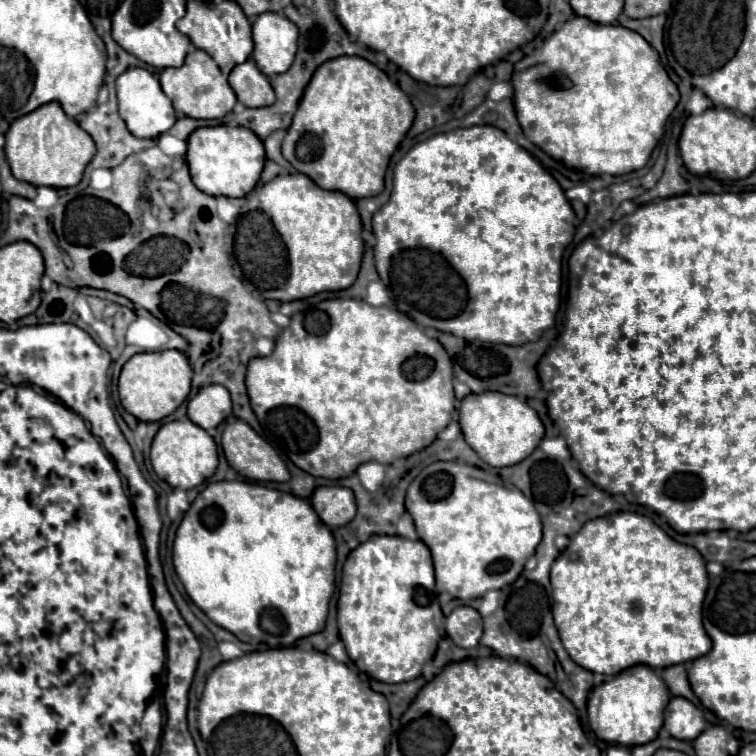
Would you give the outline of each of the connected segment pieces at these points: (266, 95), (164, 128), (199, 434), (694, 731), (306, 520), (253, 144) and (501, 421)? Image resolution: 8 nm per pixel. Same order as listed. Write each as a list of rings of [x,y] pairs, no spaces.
[[[248,58],[244,64],[236,66],[230,72],[228,82],[230,82],[232,90],[236,92],[236,98],[248,108],[270,106],[276,100],[268,78],[258,70],[258,66],[252,58]]]
[[[128,68],[116,78],[116,96],[118,96],[118,110],[126,128],[136,138],[156,138],[168,132],[176,122],[176,112],[172,108],[172,100],[162,92],[158,78],[144,70],[144,68]]]
[[[188,418],[174,420],[164,424],[158,434],[154,436],[152,450],[150,450],[150,462],[158,478],[168,482],[174,488],[190,490],[200,484],[204,484],[218,468],[218,450],[212,440],[212,436],[202,430],[200,426],[192,424]]]
[[[670,698],[664,712],[664,730],[676,740],[692,742],[706,728],[706,720],[700,708],[686,698]]]
[[[232,480],[232,482],[212,482],[208,484],[198,498],[192,502],[190,510],[184,514],[182,524],[178,526],[176,540],[174,540],[174,568],[178,578],[182,580],[188,596],[192,602],[218,626],[230,630],[238,640],[248,642],[248,644],[268,644],[270,648],[282,648],[282,646],[292,646],[296,640],[306,638],[310,634],[316,634],[324,630],[326,616],[328,616],[328,604],[330,596],[334,592],[334,566],[336,566],[336,544],[332,538],[330,528],[312,512],[312,506],[304,498],[296,498],[288,492],[280,492],[274,488],[266,488],[262,484],[254,482],[244,482],[244,480]]]
[[[212,126],[196,128],[188,138],[186,162],[190,168],[192,182],[196,188],[210,196],[240,198],[246,196],[260,180],[264,168],[264,146],[262,140],[248,128],[240,126]]]
[[[502,392],[468,394],[458,408],[458,422],[466,444],[490,466],[512,466],[534,452],[544,436],[544,426],[534,408]]]

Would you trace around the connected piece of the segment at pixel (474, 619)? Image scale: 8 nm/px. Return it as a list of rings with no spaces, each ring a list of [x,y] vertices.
[[[458,606],[446,618],[446,634],[462,648],[474,648],[482,636],[482,618],[470,606]]]

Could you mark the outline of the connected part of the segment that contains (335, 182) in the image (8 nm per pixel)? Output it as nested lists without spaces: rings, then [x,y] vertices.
[[[338,56],[320,64],[308,82],[292,126],[282,142],[282,154],[298,172],[312,178],[324,190],[344,192],[352,200],[376,196],[384,190],[388,162],[410,130],[412,120],[414,112],[410,98],[378,66],[360,56]]]

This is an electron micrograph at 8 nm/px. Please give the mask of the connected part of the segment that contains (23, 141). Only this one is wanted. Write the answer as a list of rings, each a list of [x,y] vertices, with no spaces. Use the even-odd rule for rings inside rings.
[[[44,104],[12,122],[6,132],[6,160],[12,168],[12,174],[18,180],[30,182],[34,186],[52,186],[52,188],[68,188],[76,186],[82,180],[86,164],[96,154],[96,146],[88,132],[84,132],[76,120],[68,118],[60,104]]]

